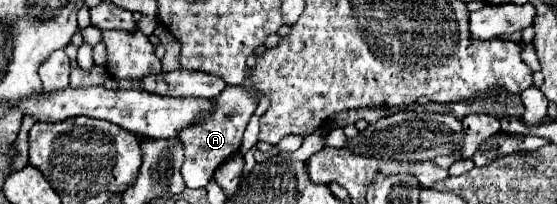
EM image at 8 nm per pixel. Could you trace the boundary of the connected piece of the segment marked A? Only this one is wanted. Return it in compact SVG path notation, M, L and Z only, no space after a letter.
M226 86L224 92L216 98L216 110L204 118L202 124L194 124L180 132L178 138L184 146L184 164L181 167L182 178L188 188L204 188L220 162L226 162L242 146L242 134L256 110L256 96L252 90L242 86Z

